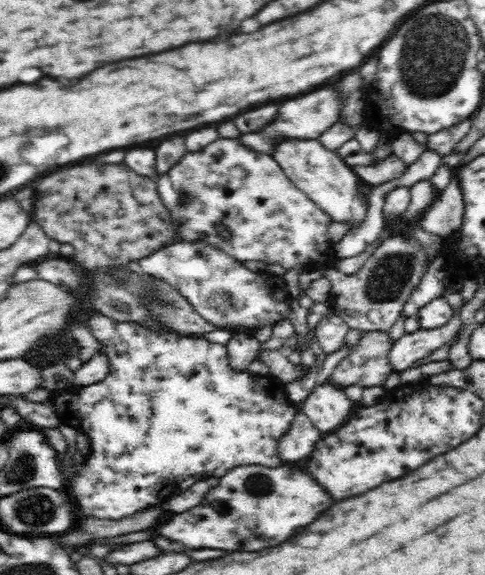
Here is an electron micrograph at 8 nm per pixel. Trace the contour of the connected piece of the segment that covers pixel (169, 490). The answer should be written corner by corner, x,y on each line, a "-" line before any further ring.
88,311
85,318
88,329
103,345
100,352
106,352
106,356
110,358
110,373
98,384
82,388
72,386
54,391
49,397
50,404
54,406
54,412
60,423
70,425
78,432
86,434
90,439
90,453
87,460
80,467
79,474
69,482
67,487
72,496
73,505
83,517
120,521
124,517
132,517
132,514
138,513
138,511
144,511
144,509
168,501
177,492
180,483
188,477
195,477
198,480
204,479
204,475
224,477
224,473
228,473
230,469
234,469
238,465
262,465
262,467
278,467
280,465
278,441
286,435
286,431
290,429
298,412
297,407
286,398
285,384
282,380
271,373
266,376
248,376
241,371
232,369
226,346
210,343
203,337
186,336
170,331
155,331
136,323
118,322
95,311

